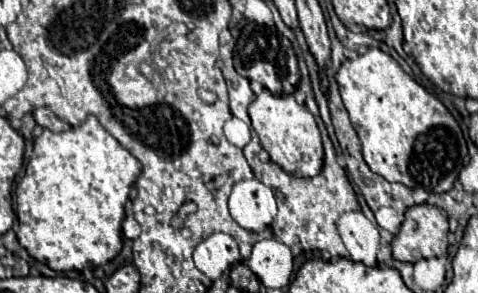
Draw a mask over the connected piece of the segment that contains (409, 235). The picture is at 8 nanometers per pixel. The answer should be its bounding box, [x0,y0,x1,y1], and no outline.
[392,204,448,262]

